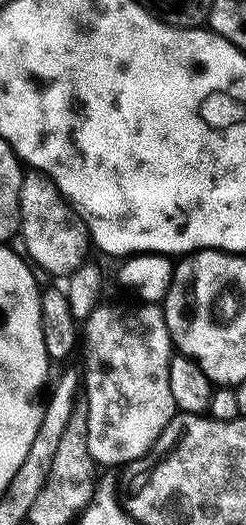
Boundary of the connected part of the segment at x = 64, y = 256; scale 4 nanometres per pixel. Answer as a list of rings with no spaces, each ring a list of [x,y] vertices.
[[[28,172],[24,175],[20,193],[19,241],[24,241],[23,253],[41,271],[48,274],[67,276],[85,265],[84,258],[90,251],[90,239],[86,224],[74,212],[74,208],[60,195],[60,190],[44,174]]]

